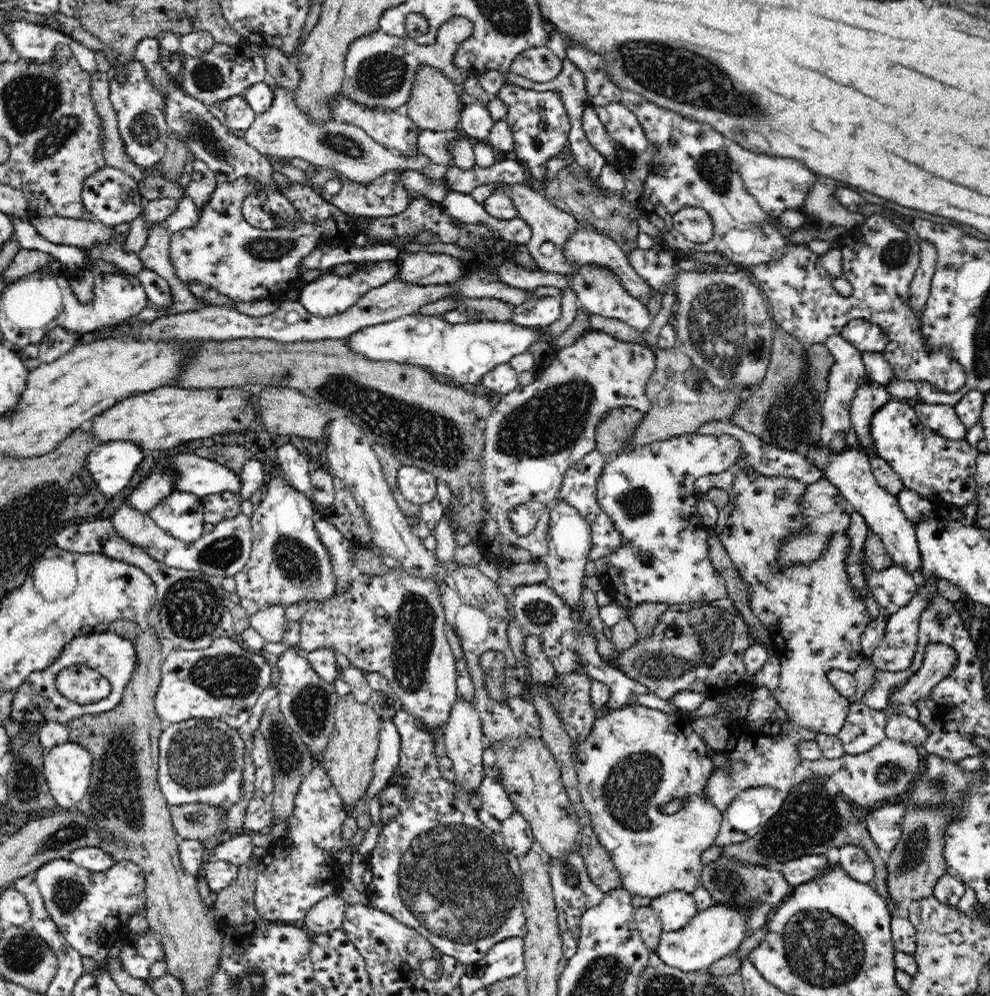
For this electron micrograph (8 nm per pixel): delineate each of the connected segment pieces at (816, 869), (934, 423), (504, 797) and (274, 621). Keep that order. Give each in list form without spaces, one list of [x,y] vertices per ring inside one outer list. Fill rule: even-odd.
[[[825,855],[802,856],[783,863],[781,873],[790,886],[797,887],[827,871],[831,864]]]
[[[918,403],[914,406],[922,424],[947,440],[964,440],[968,428],[964,427],[952,405]]]
[[[485,777],[477,793],[480,795],[482,808],[486,809],[496,821],[507,820],[516,810],[504,786],[494,778]]]
[[[282,604],[261,608],[250,616],[249,622],[251,627],[266,639],[266,642],[280,642],[289,623],[286,619],[286,607]]]

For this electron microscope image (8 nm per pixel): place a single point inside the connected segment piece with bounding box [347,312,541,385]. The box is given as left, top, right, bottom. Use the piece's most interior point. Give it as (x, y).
(464, 353)

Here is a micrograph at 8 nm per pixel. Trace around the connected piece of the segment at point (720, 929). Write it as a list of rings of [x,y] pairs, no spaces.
[[[752,902],[739,904],[712,904],[703,912],[697,913],[689,924],[680,930],[661,932],[661,939],[655,948],[660,960],[668,966],[674,966],[684,972],[707,969],[714,962],[728,956],[740,946],[745,939],[745,932],[750,927],[750,915],[753,914]]]

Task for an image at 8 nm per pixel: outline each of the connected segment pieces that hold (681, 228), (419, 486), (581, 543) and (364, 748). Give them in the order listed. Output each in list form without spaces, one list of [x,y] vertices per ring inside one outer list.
[[[687,206],[673,216],[673,227],[683,234],[684,240],[695,244],[706,244],[714,234],[714,223],[703,208]]]
[[[402,465],[397,472],[396,487],[414,504],[426,504],[437,496],[437,478],[417,466]]]
[[[556,502],[549,519],[547,540],[549,551],[547,556],[542,559],[549,571],[546,584],[550,585],[552,591],[581,617],[584,612],[584,603],[580,601],[580,596],[585,564],[589,561],[588,554],[591,550],[591,526],[589,521],[580,514],[580,511],[566,502]]]
[[[351,692],[339,697],[335,710],[334,730],[316,767],[327,773],[342,798],[348,816],[353,817],[354,806],[358,804],[358,800],[366,798],[366,790],[374,780],[374,761],[378,752],[380,724],[383,718],[374,712],[369,703],[358,702]]]

